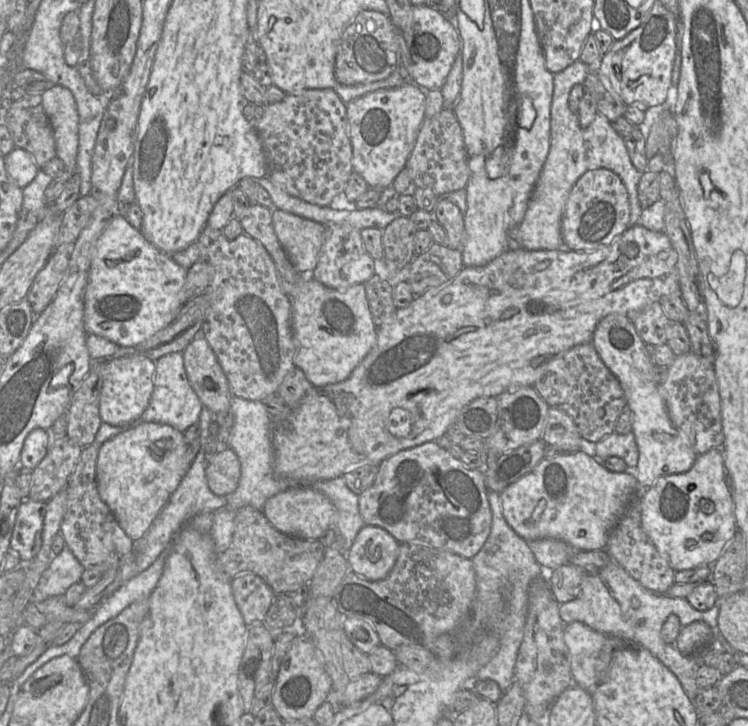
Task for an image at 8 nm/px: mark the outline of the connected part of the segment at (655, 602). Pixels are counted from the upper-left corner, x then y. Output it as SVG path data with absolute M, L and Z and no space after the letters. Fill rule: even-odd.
M612 560L597 573L588 573L585 576L579 595L569 602L559 604L559 615L566 624L581 622L597 632L620 637L646 648L678 678L688 698L695 705L695 698L700 691L696 683L701 666L698 658L683 655L675 644L665 643L660 632L666 619L670 615L676 615L682 627L696 621L705 622L712 629L714 639L717 639L720 605L721 599L718 597L712 608L698 611L685 598L656 594L643 587Z

